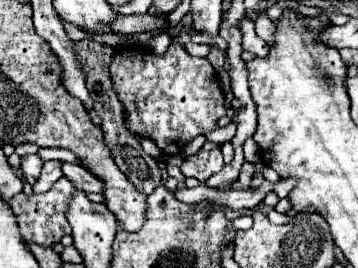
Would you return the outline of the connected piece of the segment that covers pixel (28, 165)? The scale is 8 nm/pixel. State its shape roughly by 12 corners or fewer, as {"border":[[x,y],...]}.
{"border":[[38,155],[22,157],[26,183],[38,181],[44,161]]}

